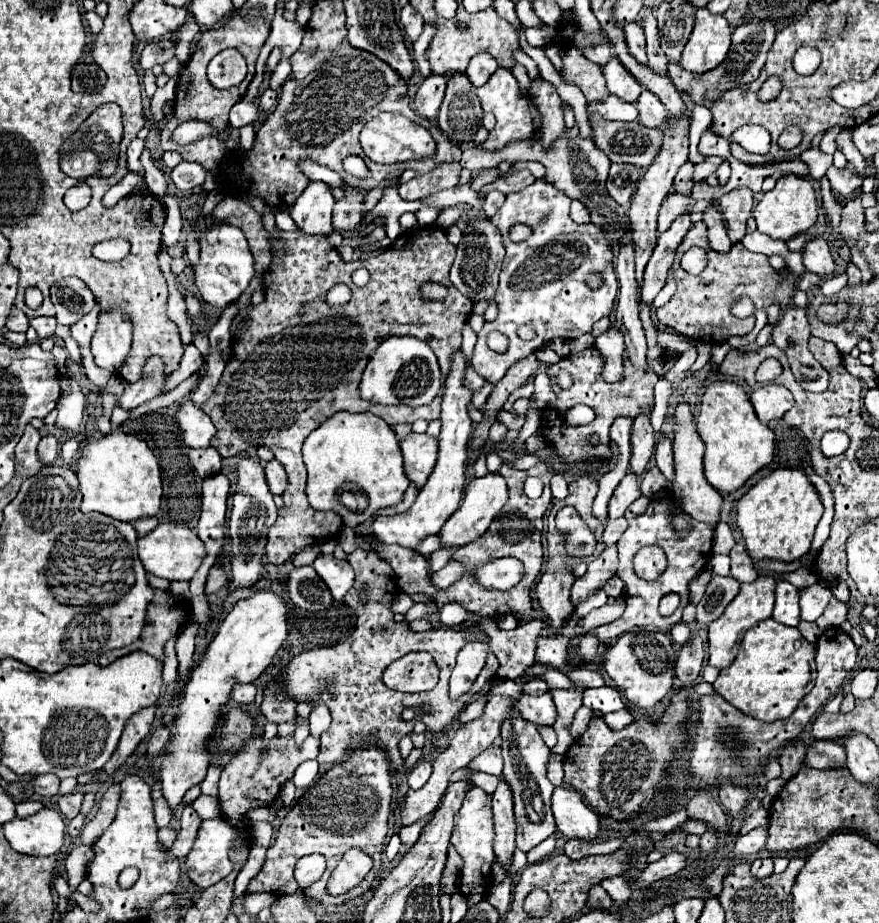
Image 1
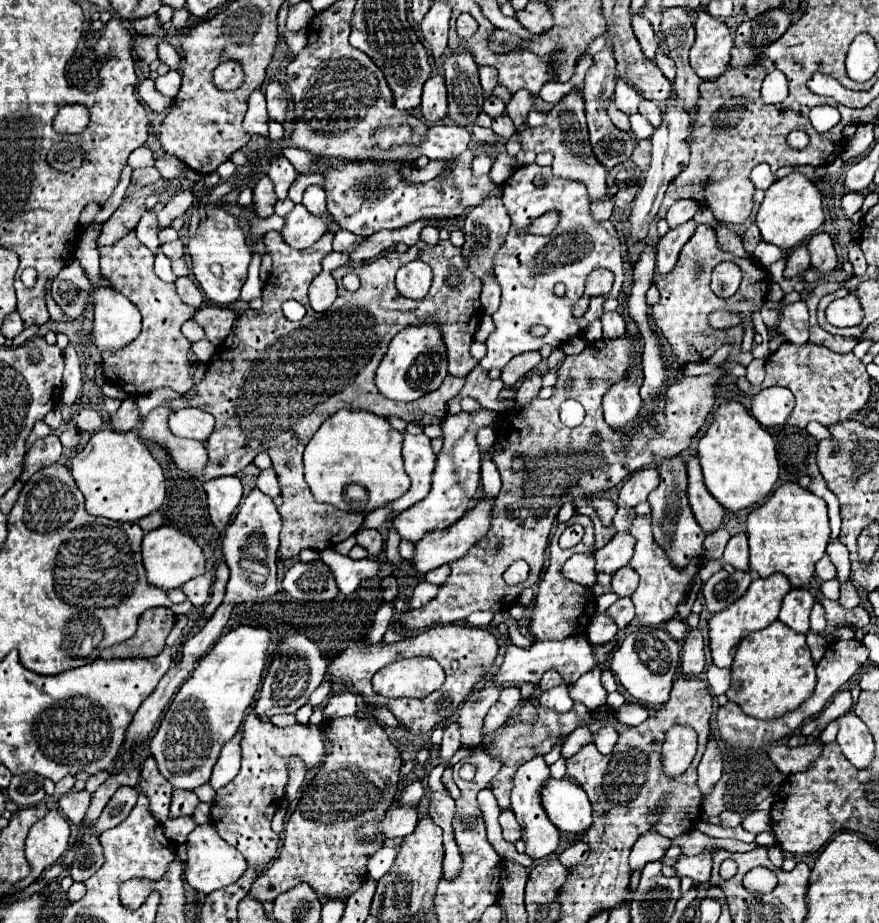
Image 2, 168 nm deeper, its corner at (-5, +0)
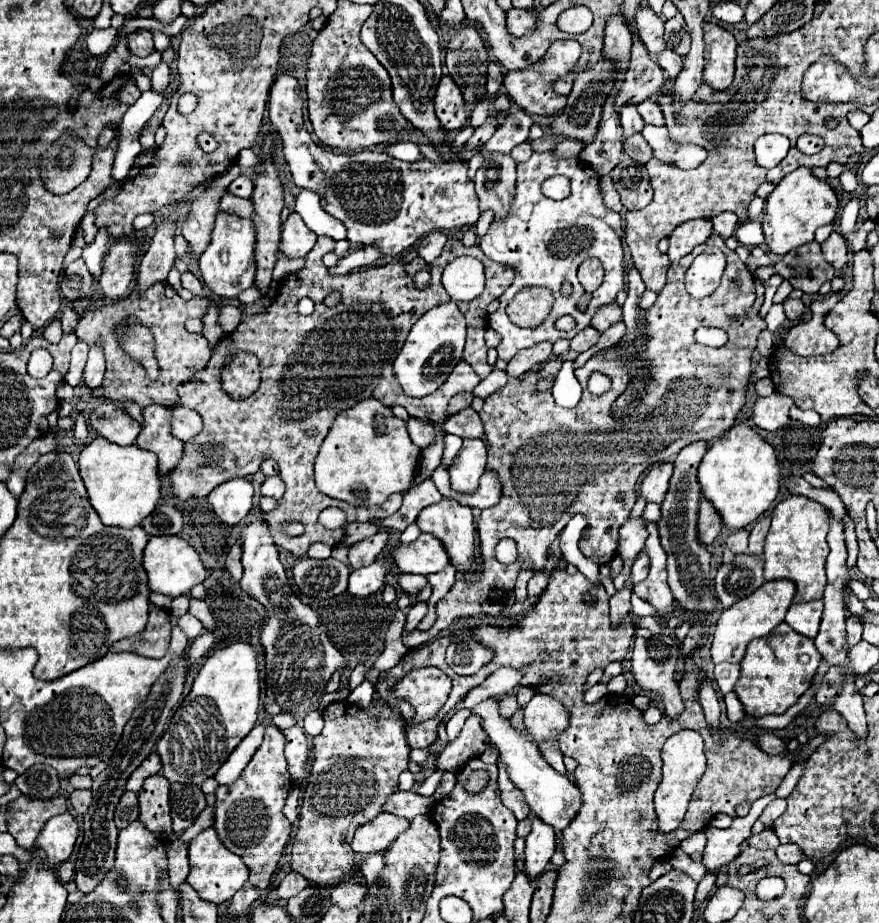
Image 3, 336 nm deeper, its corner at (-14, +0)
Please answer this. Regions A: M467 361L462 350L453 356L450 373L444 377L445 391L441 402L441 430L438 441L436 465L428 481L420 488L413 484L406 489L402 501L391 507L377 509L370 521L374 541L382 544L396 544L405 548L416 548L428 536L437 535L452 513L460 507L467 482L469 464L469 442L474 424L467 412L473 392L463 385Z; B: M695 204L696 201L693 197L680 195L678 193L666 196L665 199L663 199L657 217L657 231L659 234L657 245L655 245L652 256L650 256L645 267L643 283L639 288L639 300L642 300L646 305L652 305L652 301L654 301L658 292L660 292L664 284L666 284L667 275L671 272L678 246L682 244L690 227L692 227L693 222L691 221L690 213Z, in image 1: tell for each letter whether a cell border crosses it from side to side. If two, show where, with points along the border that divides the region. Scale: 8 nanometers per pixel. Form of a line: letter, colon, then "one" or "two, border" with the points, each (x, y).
A: two, border (419, 490), (407, 509), (391, 515), (376, 515), (374, 517)
B: two, border (689, 214), (680, 214), (659, 234)

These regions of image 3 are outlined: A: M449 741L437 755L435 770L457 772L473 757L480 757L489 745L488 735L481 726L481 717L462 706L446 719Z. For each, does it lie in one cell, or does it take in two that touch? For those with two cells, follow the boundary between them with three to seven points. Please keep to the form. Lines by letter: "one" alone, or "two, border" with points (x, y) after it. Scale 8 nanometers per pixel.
A: two, border (472, 713), (464, 721), (458, 734), (449, 740)

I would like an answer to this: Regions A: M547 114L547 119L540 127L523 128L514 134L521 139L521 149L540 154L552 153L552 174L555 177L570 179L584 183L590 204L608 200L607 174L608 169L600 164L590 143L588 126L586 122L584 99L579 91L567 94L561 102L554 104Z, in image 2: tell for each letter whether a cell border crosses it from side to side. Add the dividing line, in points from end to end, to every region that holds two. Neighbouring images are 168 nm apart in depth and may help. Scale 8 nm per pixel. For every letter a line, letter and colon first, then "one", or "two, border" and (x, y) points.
A: one

